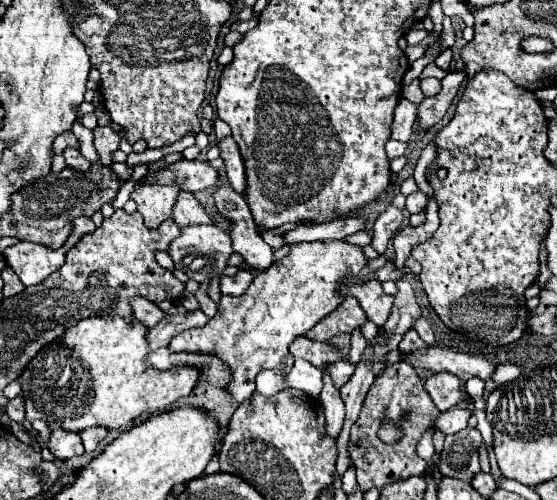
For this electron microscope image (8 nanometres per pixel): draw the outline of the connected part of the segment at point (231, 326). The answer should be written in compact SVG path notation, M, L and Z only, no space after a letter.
M323 241L323 243L295 243L289 245L289 253L275 261L267 271L257 271L253 275L253 281L249 289L239 297L221 297L221 303L217 305L217 315L207 321L207 325L197 329L187 329L181 335L177 335L169 349L175 353L189 351L189 353L213 353L221 361L225 361L233 371L233 381L227 385L227 391L231 391L233 399L243 403L249 399L255 391L255 377L263 369L279 369L283 375L289 373L293 367L293 355L289 353L289 343L293 343L295 337L305 335L313 325L317 325L323 317L327 317L331 311L339 307L339 303L345 299L339 289L341 285L351 283L363 283L359 277L361 269L367 265L367 257L363 255L363 247L351 245L347 241Z

